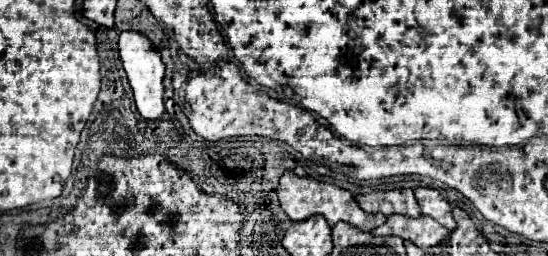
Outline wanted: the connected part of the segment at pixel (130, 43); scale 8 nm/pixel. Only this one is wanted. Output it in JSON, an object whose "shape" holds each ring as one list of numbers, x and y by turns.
{"shape":[[125,30,119,34,119,56,121,56,123,68,127,72,127,80,133,88,133,98,135,98,135,106,137,106,139,114,145,120,157,120,165,112,165,106,163,106,165,64,161,60,161,54,153,48,153,44,149,42,147,36,143,36,139,32]]}

